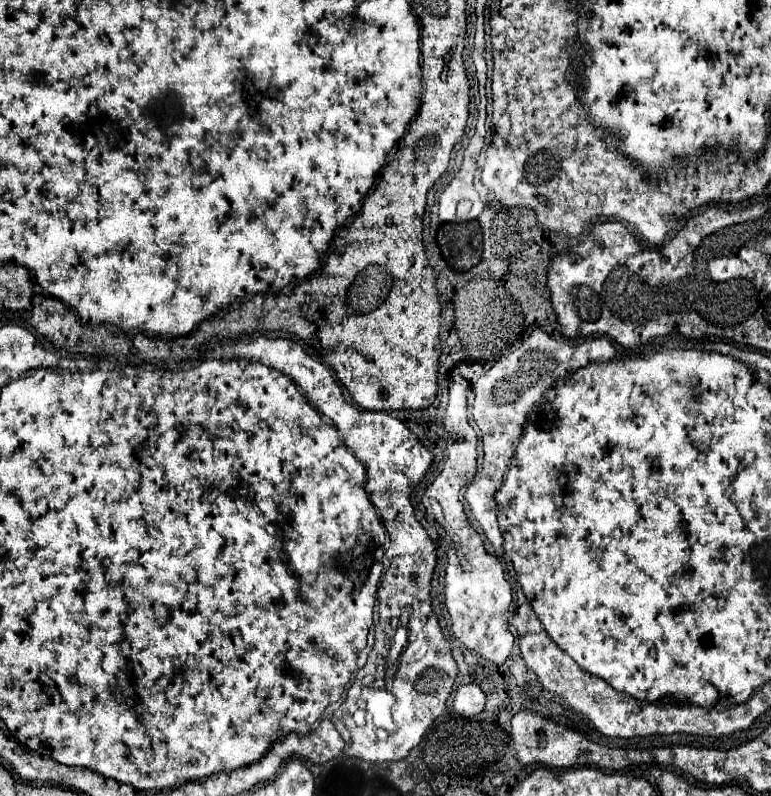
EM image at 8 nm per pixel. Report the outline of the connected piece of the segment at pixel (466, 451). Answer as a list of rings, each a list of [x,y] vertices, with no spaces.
[[[461,377],[457,381],[453,381],[453,385],[449,387],[449,403],[445,407],[445,419],[443,419],[443,429],[445,429],[445,447],[447,447],[447,461],[443,465],[443,471],[439,473],[439,477],[427,487],[425,495],[423,495],[423,505],[427,505],[427,515],[429,519],[437,521],[449,535],[451,539],[451,549],[447,551],[447,573],[445,573],[445,607],[451,615],[451,631],[453,635],[473,653],[481,655],[483,659],[495,663],[495,665],[503,665],[511,653],[513,647],[513,635],[507,627],[507,609],[511,603],[511,585],[505,581],[501,563],[497,561],[497,557],[487,555],[483,541],[479,537],[479,533],[469,525],[463,505],[459,501],[459,491],[465,483],[469,483],[477,471],[477,433],[473,431],[473,427],[469,425],[465,411],[467,411],[467,389],[469,383]]]

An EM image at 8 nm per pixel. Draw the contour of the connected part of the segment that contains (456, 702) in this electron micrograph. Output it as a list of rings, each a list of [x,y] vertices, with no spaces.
[[[463,685],[457,689],[453,699],[453,709],[461,717],[471,717],[481,713],[485,707],[485,693],[477,685]]]

